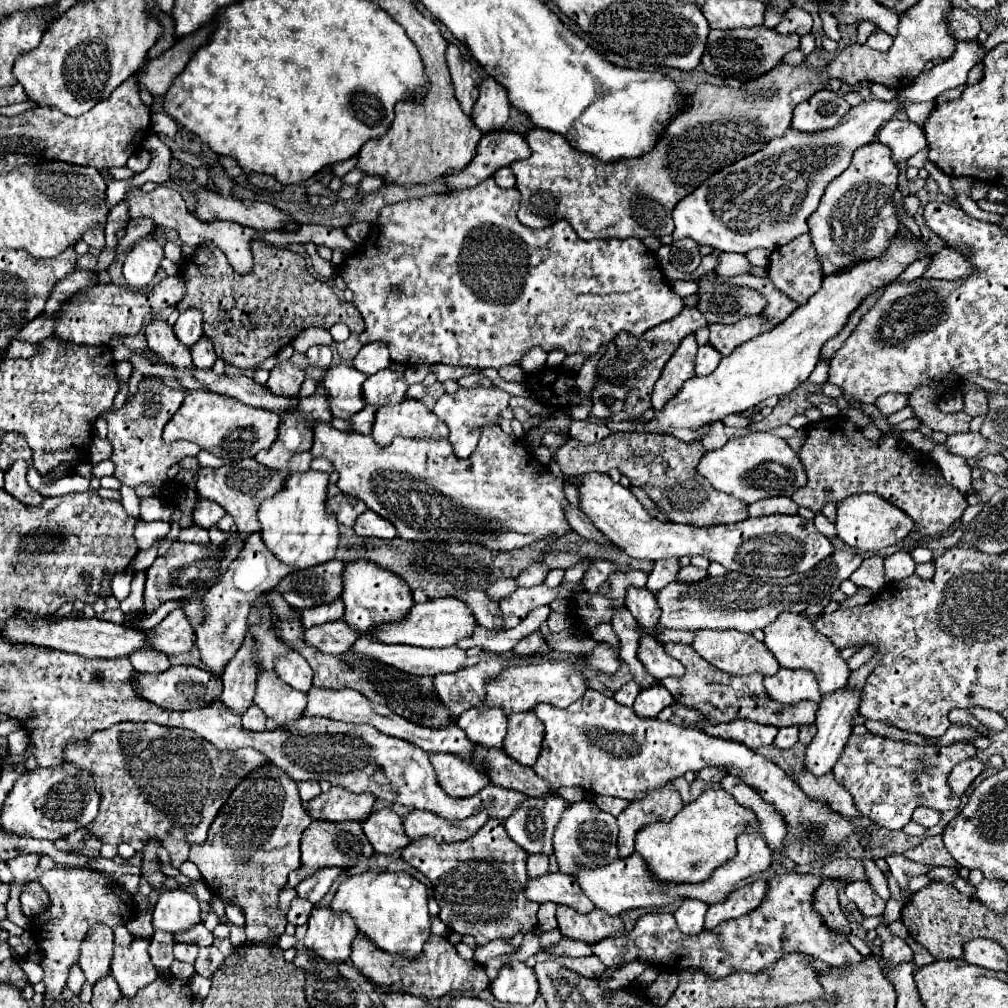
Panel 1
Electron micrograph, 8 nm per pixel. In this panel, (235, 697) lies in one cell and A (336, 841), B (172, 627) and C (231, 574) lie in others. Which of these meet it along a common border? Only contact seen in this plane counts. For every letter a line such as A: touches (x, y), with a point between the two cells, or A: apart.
A: apart
B: apart
C: touches (233, 656)

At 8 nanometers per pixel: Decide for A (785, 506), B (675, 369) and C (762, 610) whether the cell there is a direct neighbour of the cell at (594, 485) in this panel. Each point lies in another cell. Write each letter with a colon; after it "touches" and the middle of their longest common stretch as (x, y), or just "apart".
A: touches (773, 514)
B: apart
C: touches (781, 577)

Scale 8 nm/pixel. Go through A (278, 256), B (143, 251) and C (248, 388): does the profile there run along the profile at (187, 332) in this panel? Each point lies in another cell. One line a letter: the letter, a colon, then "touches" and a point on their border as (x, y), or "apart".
A: touches (201, 314)
B: apart
C: apart

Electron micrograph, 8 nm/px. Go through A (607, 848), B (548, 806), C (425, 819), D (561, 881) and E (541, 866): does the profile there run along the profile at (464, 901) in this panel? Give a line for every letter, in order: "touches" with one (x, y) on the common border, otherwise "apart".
A: apart
B: touches (513, 840)
C: touches (449, 841)
D: touches (526, 895)
E: touches (526, 866)

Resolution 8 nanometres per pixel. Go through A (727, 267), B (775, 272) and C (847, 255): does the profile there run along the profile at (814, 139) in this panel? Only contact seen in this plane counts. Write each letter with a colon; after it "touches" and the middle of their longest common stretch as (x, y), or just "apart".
A: touches (733, 252)
B: touches (790, 241)
C: touches (834, 179)

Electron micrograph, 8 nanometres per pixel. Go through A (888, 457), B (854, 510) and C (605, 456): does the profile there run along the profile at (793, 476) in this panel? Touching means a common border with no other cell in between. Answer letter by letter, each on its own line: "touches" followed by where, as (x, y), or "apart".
A: touches (805, 473)
B: apart
C: touches (713, 486)

